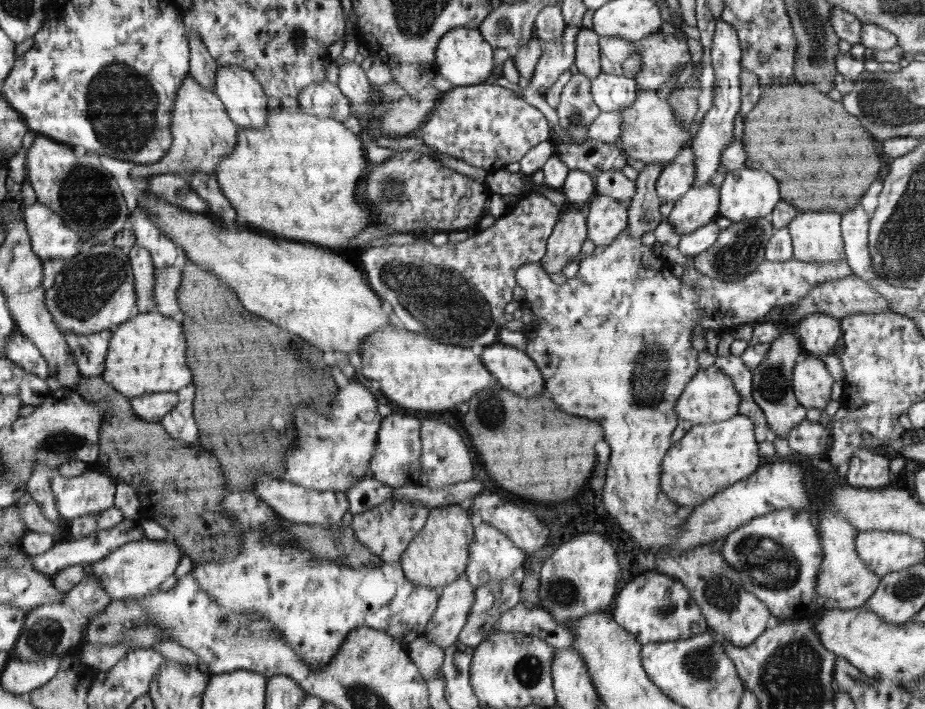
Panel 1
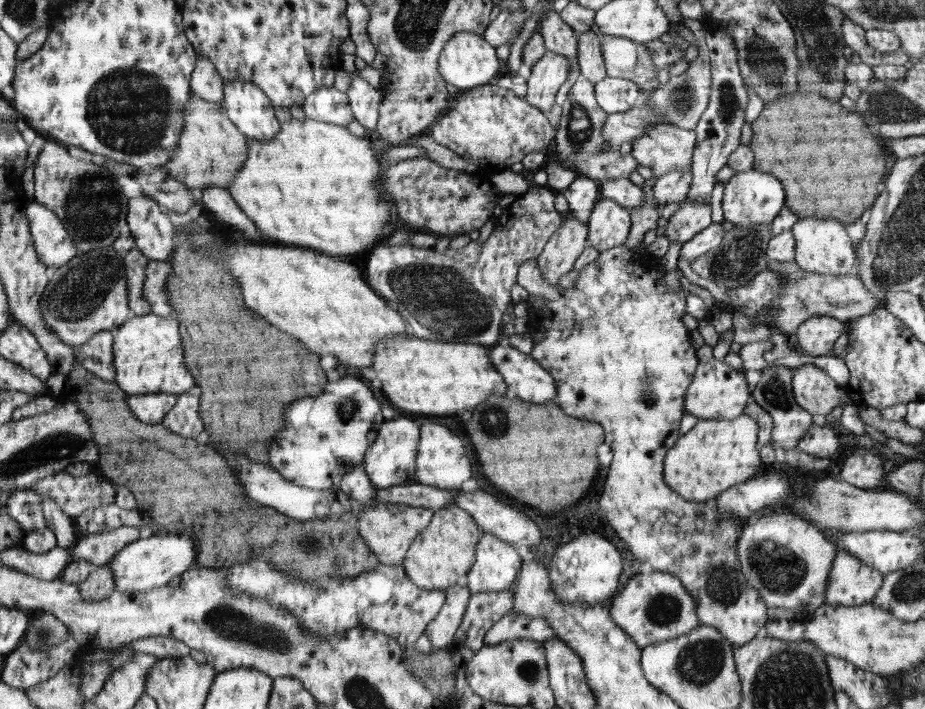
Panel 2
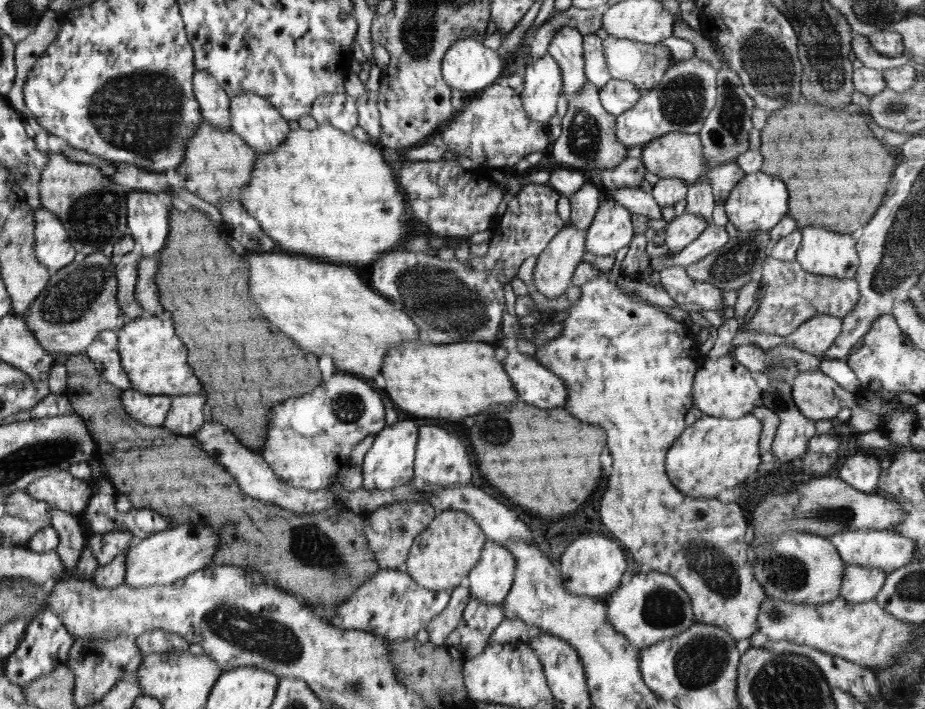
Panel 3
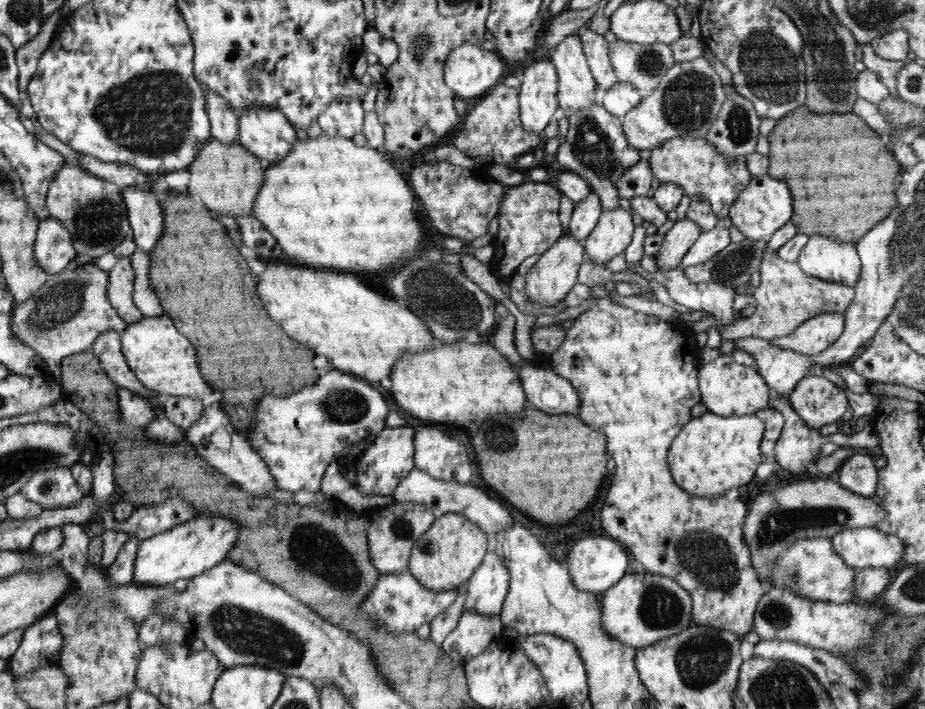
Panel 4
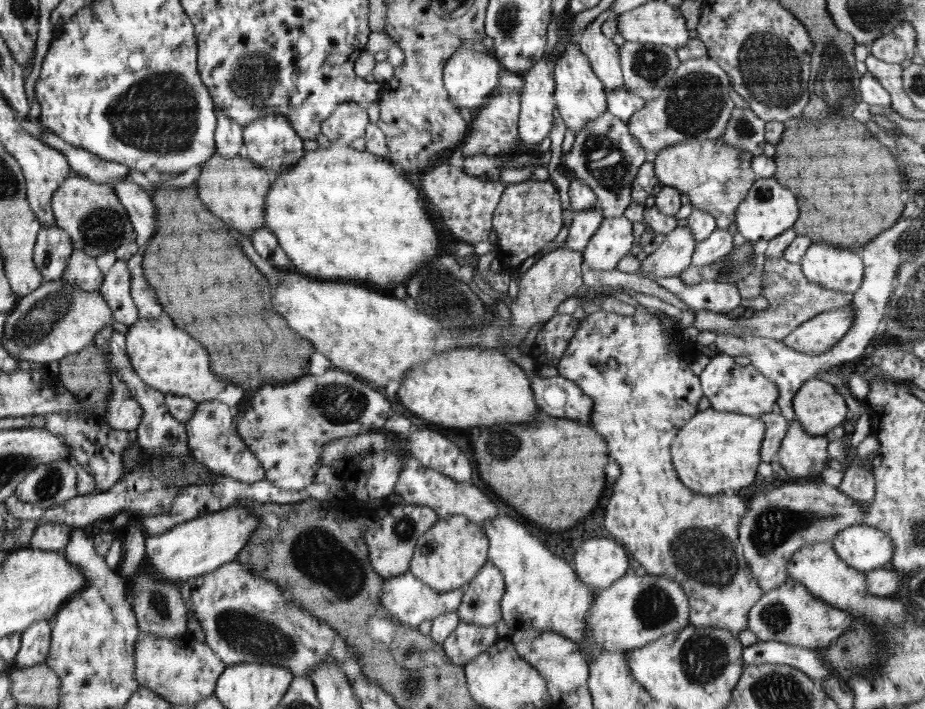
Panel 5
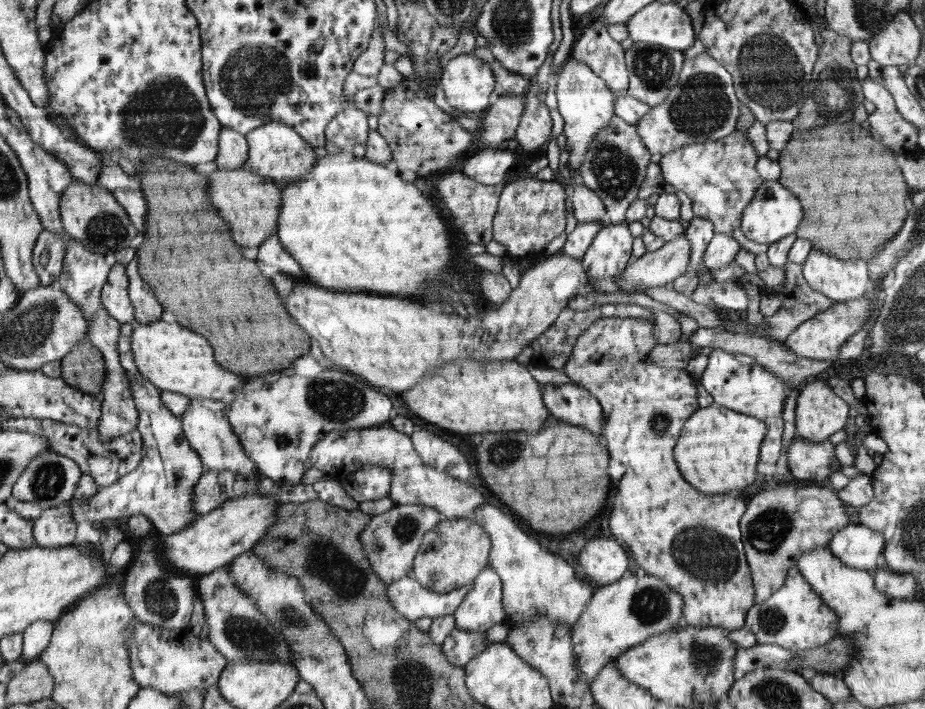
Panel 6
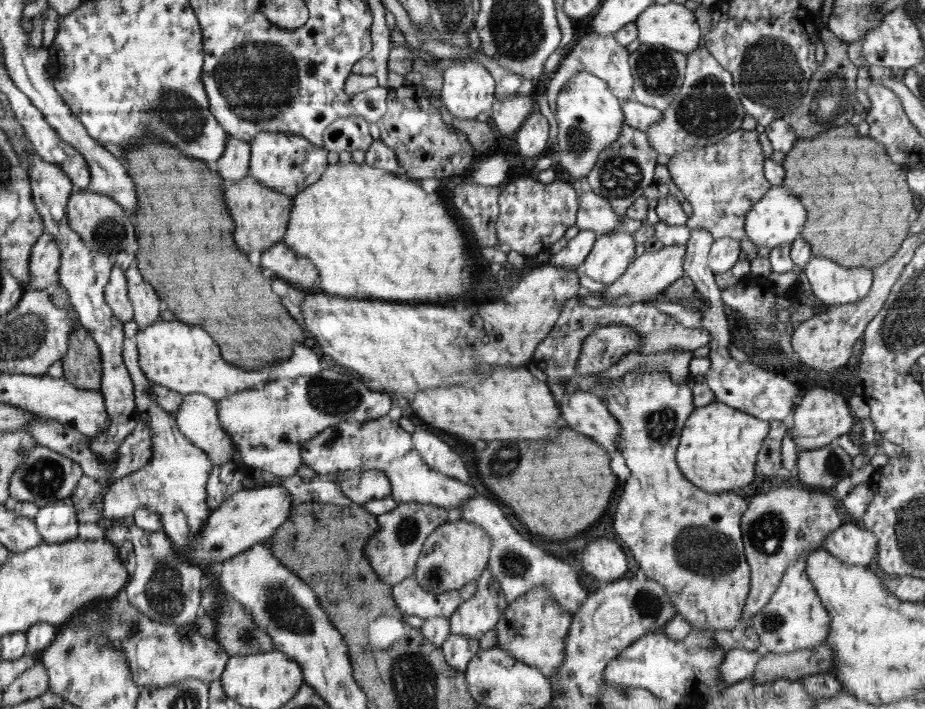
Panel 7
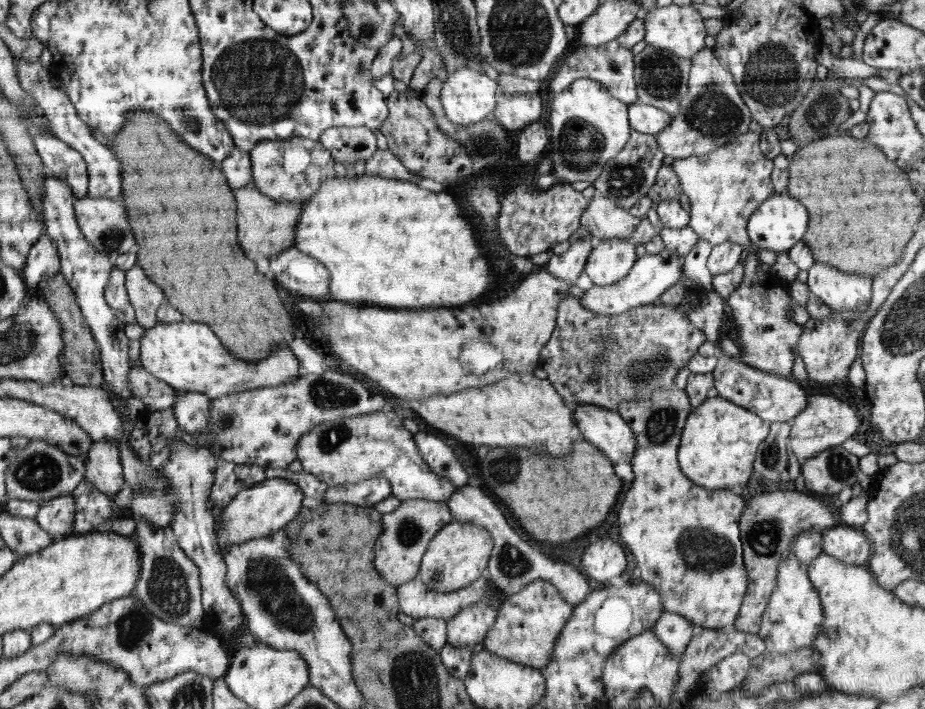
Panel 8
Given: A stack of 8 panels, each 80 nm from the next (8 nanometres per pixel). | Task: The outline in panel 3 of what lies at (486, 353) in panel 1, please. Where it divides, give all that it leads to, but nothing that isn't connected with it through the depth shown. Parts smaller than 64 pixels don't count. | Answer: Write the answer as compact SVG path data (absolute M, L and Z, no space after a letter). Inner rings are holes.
M505 309L501 323L501 342L506 349L506 356L503 358L503 369L508 373L512 384L517 392L517 398L524 403L534 404L534 407L542 409L553 409L564 407L567 403L567 388L563 380L552 371L541 365L534 357L520 353L516 347L517 334L519 330L518 317L510 315Z

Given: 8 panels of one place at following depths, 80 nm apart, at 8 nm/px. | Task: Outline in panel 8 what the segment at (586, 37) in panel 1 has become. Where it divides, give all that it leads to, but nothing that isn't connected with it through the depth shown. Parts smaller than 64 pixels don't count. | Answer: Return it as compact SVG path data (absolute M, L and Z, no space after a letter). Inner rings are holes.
M617 39L604 44L572 48L553 73L554 78L550 80L547 95L549 97L557 95L560 91L567 90L572 82L580 78L588 78L588 80L596 80L598 84L607 88L609 94L614 95L620 102L626 105L634 104L638 102L638 93L634 77L633 56L631 49L624 48Z

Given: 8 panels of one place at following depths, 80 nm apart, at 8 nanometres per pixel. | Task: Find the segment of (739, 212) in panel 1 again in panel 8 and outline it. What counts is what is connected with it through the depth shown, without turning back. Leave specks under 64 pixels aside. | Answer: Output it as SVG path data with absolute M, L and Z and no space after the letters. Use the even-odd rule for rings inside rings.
M774 191L757 207L747 222L747 235L760 250L773 250L776 253L788 252L794 244L803 240L806 226L808 226L808 212L796 198L790 198L788 192Z

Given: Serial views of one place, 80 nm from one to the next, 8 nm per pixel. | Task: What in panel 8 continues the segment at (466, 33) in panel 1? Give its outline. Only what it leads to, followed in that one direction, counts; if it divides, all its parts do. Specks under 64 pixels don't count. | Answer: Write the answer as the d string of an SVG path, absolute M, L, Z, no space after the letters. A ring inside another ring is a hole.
M458 68L442 83L441 103L446 116L466 126L492 116L498 83L478 70Z

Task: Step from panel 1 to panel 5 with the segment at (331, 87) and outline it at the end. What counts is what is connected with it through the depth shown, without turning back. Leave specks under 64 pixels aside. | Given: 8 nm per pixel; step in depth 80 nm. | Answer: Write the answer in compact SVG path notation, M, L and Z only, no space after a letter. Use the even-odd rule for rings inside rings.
M355 102L340 103L322 126L322 134L331 142L349 145L356 138L365 136L369 125L366 109Z

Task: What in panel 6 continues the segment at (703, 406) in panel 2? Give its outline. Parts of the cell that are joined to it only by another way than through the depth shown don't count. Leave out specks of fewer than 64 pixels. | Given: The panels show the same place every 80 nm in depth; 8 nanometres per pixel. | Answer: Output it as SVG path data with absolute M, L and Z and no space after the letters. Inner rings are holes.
M714 348L709 354L707 367L697 379L712 396L713 404L716 406L754 416L762 421L768 417L783 416L788 388L780 377L758 364L743 365L733 354Z

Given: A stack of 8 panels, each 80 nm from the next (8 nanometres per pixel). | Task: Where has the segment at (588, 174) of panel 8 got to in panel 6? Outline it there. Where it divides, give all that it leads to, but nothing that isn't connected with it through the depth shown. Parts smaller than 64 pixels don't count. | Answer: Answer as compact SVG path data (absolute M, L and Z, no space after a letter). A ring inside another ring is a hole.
M569 58L564 62L562 72L558 74L556 80L556 96L558 110L564 120L563 133L570 145L569 166L579 170L583 163L586 149L595 139L595 134L599 133L604 127L609 126L609 120L615 115L615 94L586 64Z

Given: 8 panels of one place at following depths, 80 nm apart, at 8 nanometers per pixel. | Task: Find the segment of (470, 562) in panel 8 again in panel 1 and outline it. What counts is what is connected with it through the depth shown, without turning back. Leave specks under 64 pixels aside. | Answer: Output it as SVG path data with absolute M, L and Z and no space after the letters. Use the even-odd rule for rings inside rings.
M460 505L430 509L424 526L411 540L400 566L415 585L436 589L463 576L470 560L469 544L474 538L471 516Z

